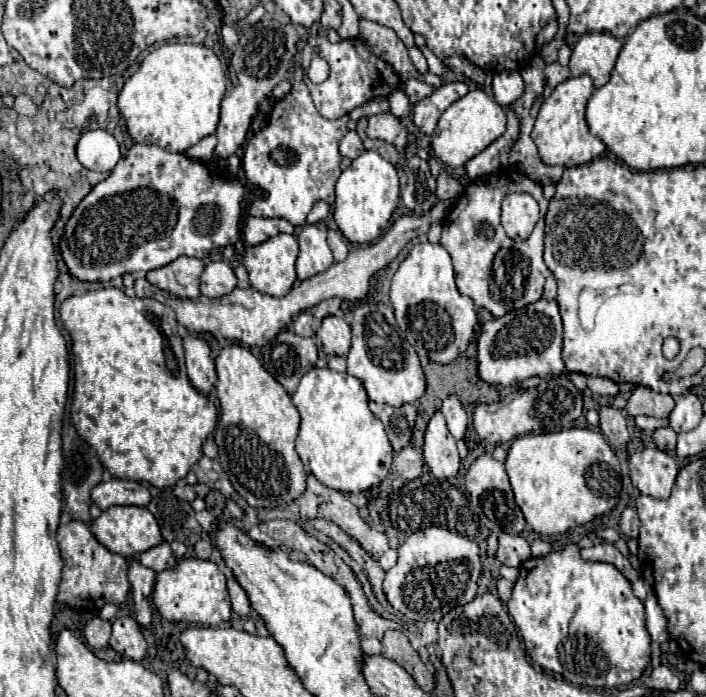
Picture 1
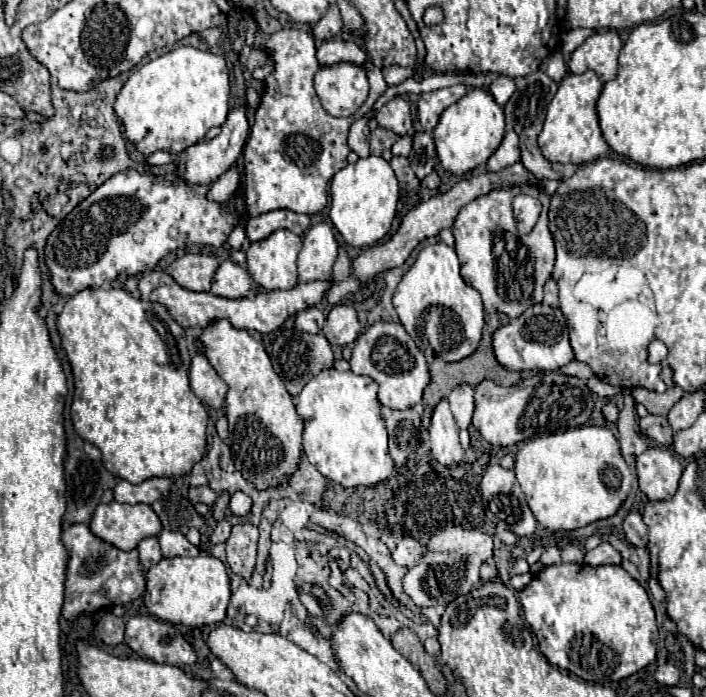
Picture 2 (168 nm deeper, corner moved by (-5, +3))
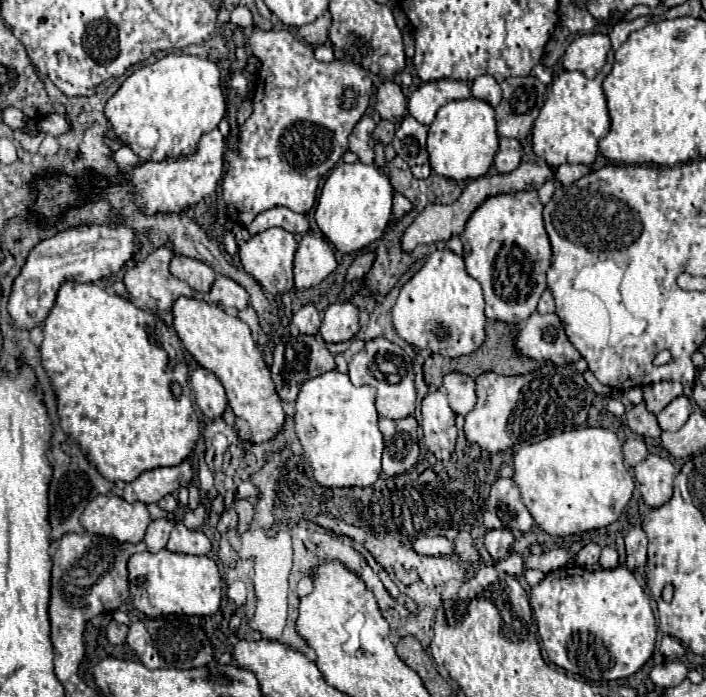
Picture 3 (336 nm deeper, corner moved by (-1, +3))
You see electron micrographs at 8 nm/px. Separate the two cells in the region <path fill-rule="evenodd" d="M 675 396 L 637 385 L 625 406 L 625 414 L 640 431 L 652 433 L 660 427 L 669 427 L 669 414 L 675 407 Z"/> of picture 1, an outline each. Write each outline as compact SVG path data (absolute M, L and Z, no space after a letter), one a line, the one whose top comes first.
M637 385L632 391L629 400L625 406L625 414L629 420L633 420L636 416L653 416L654 418L669 417L673 407L675 396L663 391L653 391L646 386Z
M636 416L632 420L632 423L635 427L637 427L640 431L648 431L649 433L652 433L657 430L660 427L669 427L669 418L665 417L663 419L661 418L654 418L653 416Z

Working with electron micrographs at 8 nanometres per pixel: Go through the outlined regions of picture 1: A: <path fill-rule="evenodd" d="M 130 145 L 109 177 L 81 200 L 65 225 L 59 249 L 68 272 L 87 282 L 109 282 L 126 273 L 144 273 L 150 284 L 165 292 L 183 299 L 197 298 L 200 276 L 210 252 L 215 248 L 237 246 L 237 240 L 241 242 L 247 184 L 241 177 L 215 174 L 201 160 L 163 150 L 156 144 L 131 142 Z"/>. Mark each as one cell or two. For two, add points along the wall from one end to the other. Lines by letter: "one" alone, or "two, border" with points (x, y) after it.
A: two, border (205, 260), (190, 255), (180, 255), (161, 267), (155, 267), (144, 273)

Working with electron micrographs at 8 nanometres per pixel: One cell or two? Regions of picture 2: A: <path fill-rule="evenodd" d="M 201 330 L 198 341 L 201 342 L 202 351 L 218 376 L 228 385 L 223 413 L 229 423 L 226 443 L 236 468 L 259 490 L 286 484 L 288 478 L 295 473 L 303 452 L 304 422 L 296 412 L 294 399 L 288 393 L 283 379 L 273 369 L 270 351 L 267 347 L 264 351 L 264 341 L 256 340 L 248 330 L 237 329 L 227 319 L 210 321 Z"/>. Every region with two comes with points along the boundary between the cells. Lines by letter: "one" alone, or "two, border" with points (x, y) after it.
A: one

